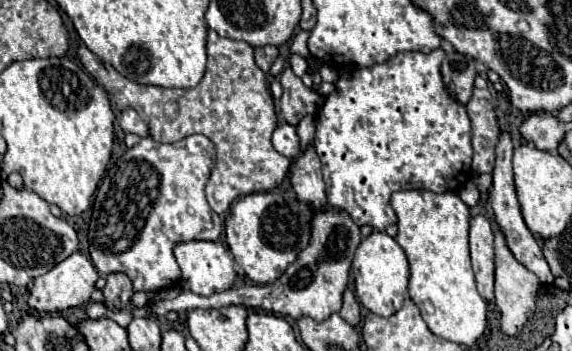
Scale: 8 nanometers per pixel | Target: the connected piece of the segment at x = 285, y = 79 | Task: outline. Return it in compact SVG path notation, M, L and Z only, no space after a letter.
M289 66L281 72L279 82L283 86L283 98L279 101L280 114L283 114L284 118L280 121L297 126L303 116L315 114L323 108L323 98L319 94L315 94L311 88L307 88L301 82L301 78L297 78L291 72Z

